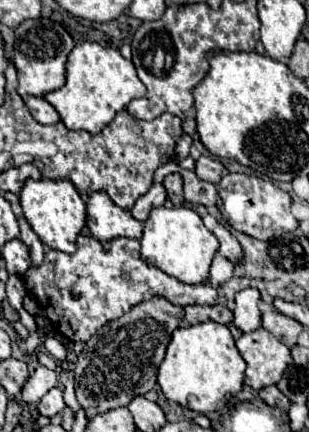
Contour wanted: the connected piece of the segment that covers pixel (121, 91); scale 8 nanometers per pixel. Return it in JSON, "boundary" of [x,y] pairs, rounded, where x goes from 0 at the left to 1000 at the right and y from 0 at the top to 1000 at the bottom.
{"boundary":[[[311,97],[252,102],[214,148],[214,194],[175,213],[155,213],[142,227],[181,250],[194,278],[227,301],[278,301],[317,310],[362,282],[362,273],[414,245],[421,231],[460,227],[472,218],[466,194],[440,176],[440,157],[408,139],[375,111],[337,111]]]}

